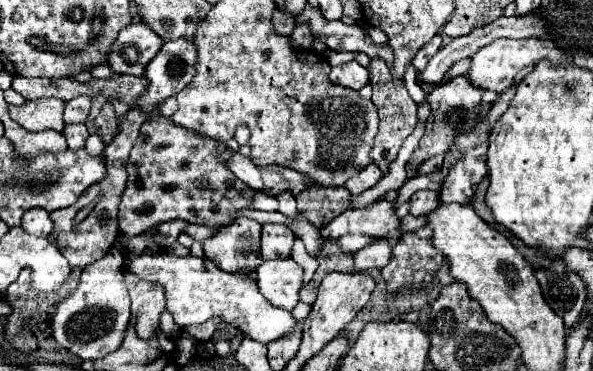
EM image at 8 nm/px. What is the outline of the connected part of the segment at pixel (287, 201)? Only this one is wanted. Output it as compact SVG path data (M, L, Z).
M284 192L276 196L279 205L279 212L289 218L295 218L298 214L295 198L289 192Z

